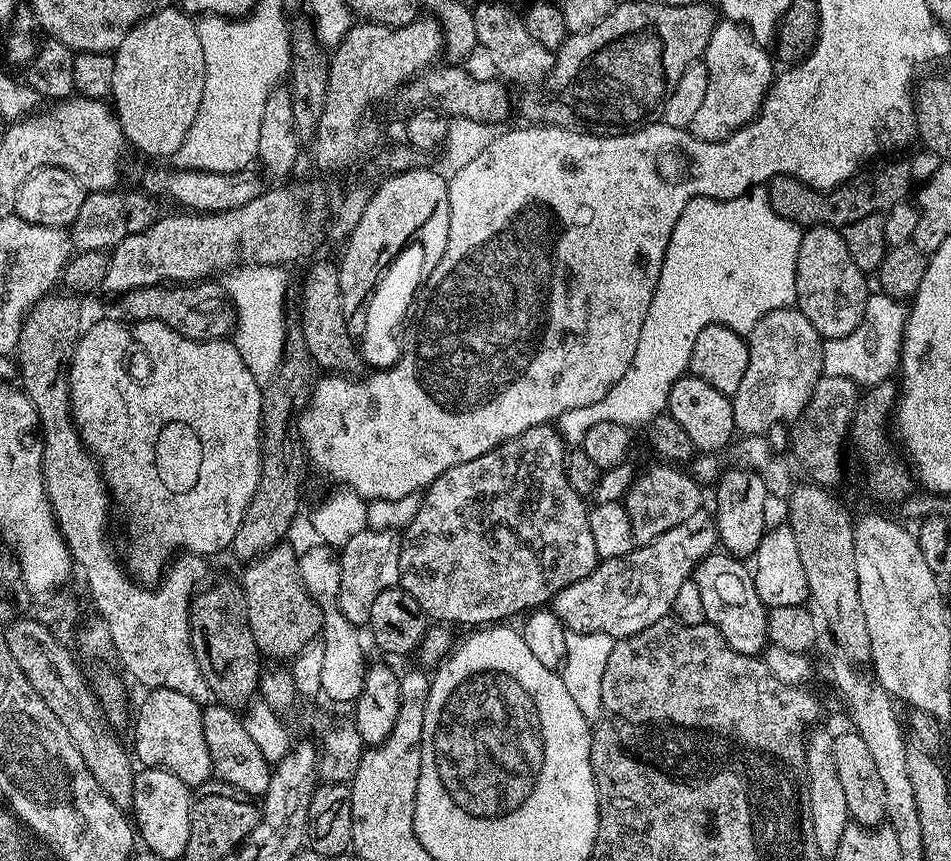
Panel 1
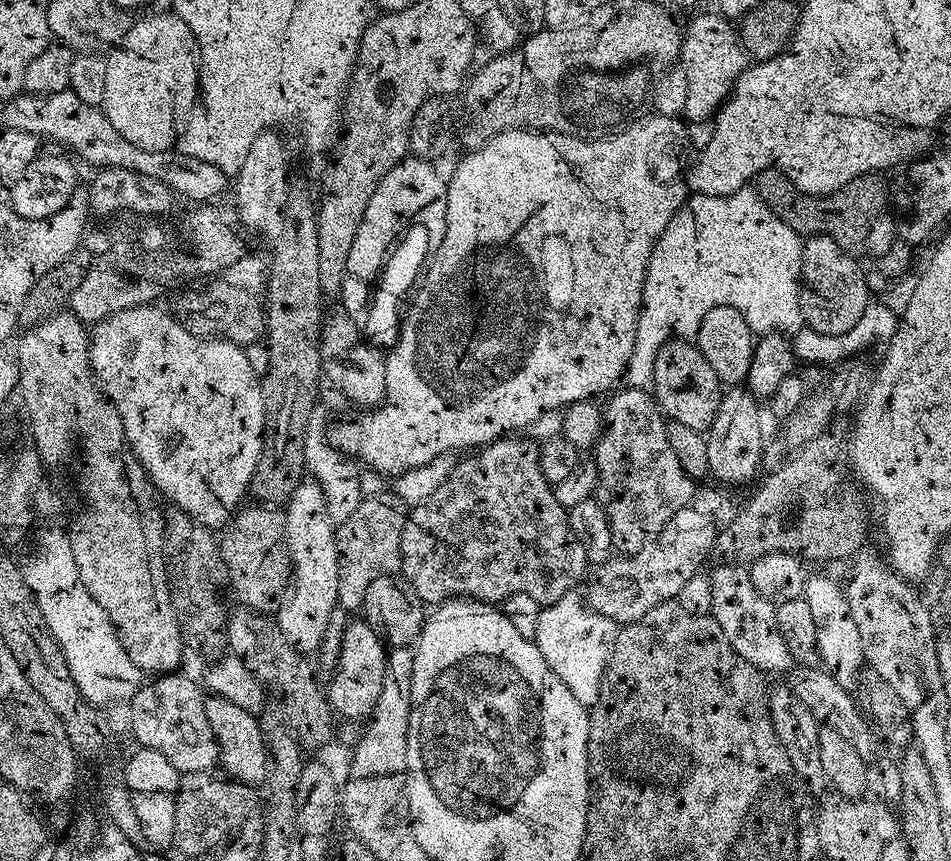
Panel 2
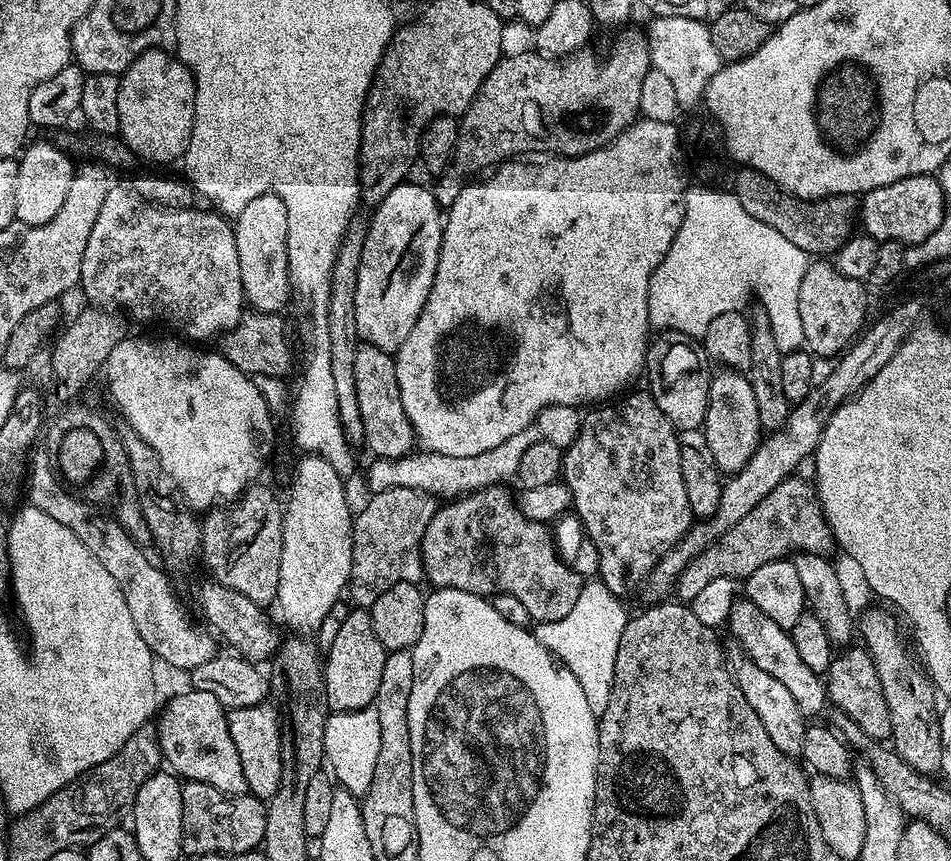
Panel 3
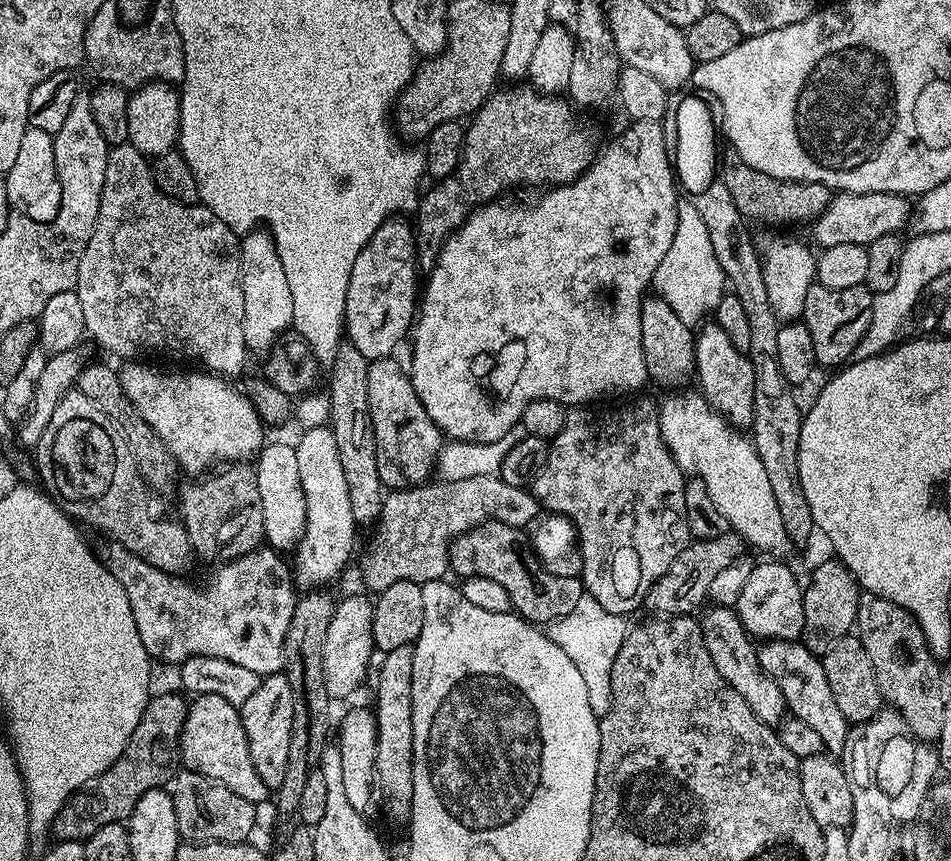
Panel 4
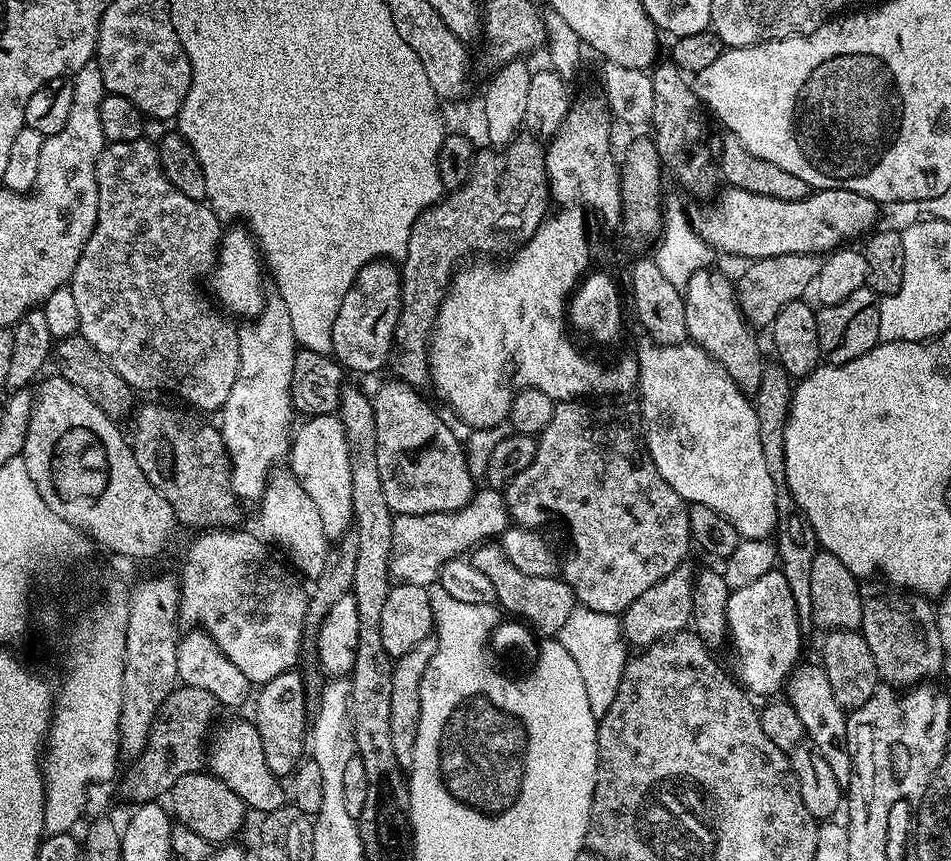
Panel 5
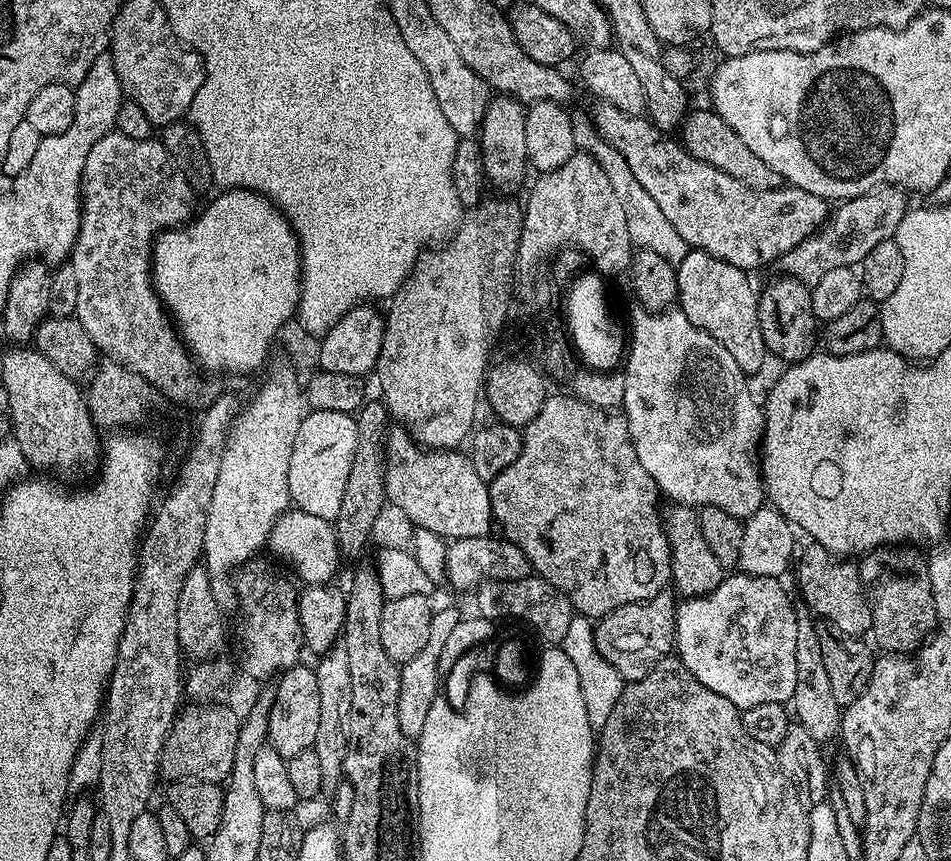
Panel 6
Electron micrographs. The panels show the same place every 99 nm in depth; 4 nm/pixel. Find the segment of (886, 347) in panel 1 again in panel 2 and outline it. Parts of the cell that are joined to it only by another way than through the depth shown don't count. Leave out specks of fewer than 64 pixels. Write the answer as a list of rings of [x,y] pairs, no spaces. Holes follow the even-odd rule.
[[[908,272],[903,277],[897,279],[895,284],[888,292],[884,293],[880,300],[871,299],[866,310],[863,311],[862,318],[855,324],[854,330],[848,330],[846,334],[824,335],[818,334],[812,328],[804,326],[793,335],[793,355],[797,361],[802,360],[806,364],[836,364],[838,366],[870,347],[872,347],[880,337],[891,338],[896,333],[907,306],[910,306],[911,296],[915,293],[920,277],[917,273]]]

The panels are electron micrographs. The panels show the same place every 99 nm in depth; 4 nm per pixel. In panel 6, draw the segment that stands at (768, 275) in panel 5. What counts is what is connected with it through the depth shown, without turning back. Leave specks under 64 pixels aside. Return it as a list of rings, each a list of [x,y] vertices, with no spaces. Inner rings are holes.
[[[885,186],[837,203],[817,232],[798,242],[794,250],[786,250],[786,254],[780,256],[779,271],[811,286],[838,266],[851,268],[863,264],[866,254],[870,254],[870,250],[878,246],[878,242],[886,242],[895,237],[898,224],[902,222],[910,207],[907,198],[909,199],[905,189],[899,186]]]

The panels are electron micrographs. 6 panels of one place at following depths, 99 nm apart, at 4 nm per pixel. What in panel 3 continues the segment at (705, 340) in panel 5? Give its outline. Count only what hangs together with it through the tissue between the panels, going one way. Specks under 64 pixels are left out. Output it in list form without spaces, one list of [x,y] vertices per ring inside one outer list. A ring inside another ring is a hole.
[[[720,370],[713,375],[712,381],[710,382],[710,398],[708,399],[708,409],[706,410],[706,418],[702,425],[702,433],[704,432],[704,440],[706,445],[706,451],[709,456],[712,457],[712,463],[720,469],[721,473],[724,474],[735,474],[741,472],[746,466],[746,462],[752,455],[756,453],[756,447],[760,444],[762,439],[762,429],[760,426],[760,419],[758,418],[758,405],[754,403],[754,390],[750,390],[750,382],[748,381],[747,375],[743,372],[733,372],[731,370]]]

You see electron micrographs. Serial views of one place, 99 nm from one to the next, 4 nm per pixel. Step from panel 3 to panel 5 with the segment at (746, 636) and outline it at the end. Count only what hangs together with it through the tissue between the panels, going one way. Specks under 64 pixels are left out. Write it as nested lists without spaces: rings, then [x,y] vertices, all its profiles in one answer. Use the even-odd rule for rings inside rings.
[[[797,663],[788,673],[786,681],[786,699],[794,706],[798,718],[802,718],[802,726],[807,739],[813,748],[826,758],[834,778],[838,778],[841,786],[852,783],[854,769],[852,767],[853,749],[850,747],[850,720],[846,709],[834,702],[834,690],[830,690],[830,682],[826,678],[823,667],[819,663]]]

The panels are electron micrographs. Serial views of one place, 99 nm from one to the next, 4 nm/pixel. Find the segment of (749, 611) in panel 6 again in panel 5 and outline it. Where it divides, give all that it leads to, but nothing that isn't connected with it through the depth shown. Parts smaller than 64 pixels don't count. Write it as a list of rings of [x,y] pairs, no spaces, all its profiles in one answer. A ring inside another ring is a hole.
[[[773,570],[762,574],[758,582],[750,582],[750,586],[742,586],[731,593],[727,635],[730,637],[730,644],[736,647],[736,656],[740,659],[737,673],[735,672],[739,683],[753,697],[775,697],[779,693],[776,691],[785,687],[788,673],[801,659],[802,629],[798,622],[794,594],[790,594],[790,585],[781,572]]]

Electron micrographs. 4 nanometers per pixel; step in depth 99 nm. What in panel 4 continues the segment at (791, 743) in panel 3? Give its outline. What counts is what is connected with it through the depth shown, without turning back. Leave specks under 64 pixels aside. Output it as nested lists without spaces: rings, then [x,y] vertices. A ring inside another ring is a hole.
[[[713,605],[700,618],[703,642],[718,674],[734,687],[738,694],[745,698],[746,704],[754,711],[755,716],[764,724],[779,725],[787,715],[787,704],[782,690],[769,675],[761,670],[760,658],[751,633],[745,630],[741,618],[729,605]]]

